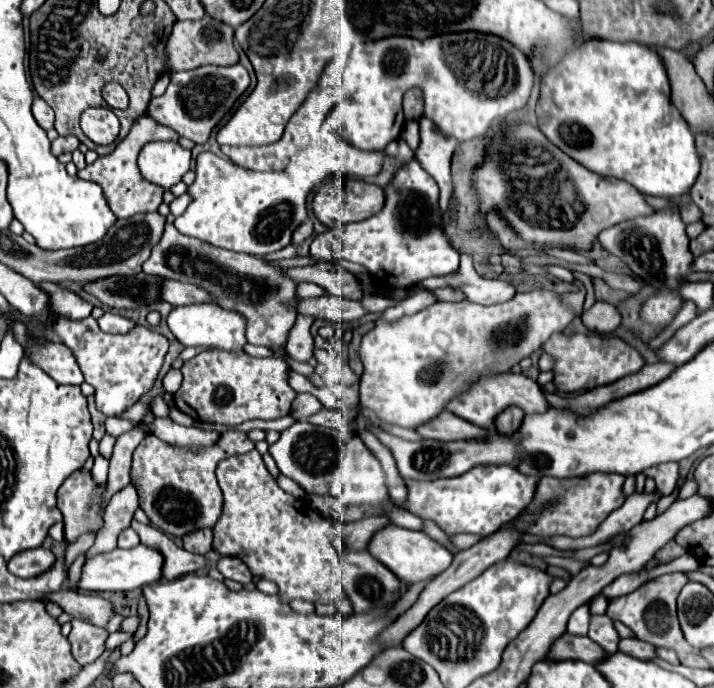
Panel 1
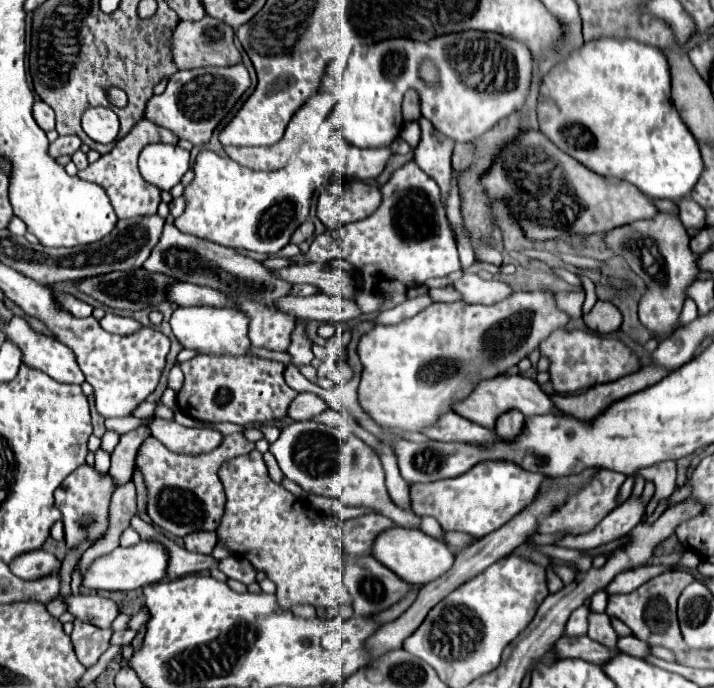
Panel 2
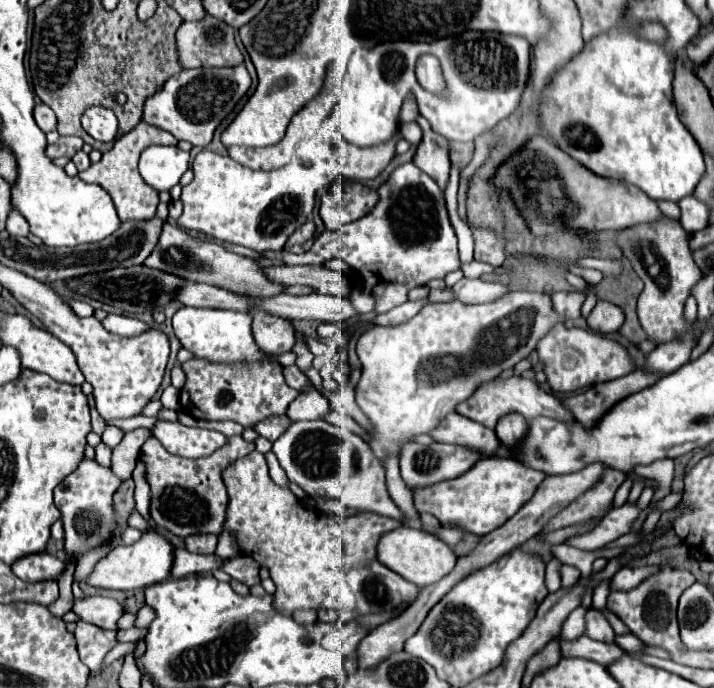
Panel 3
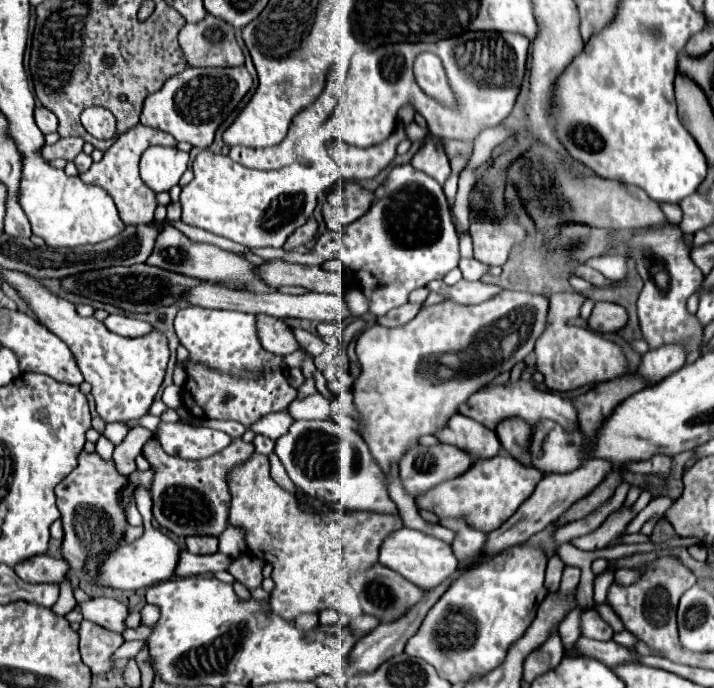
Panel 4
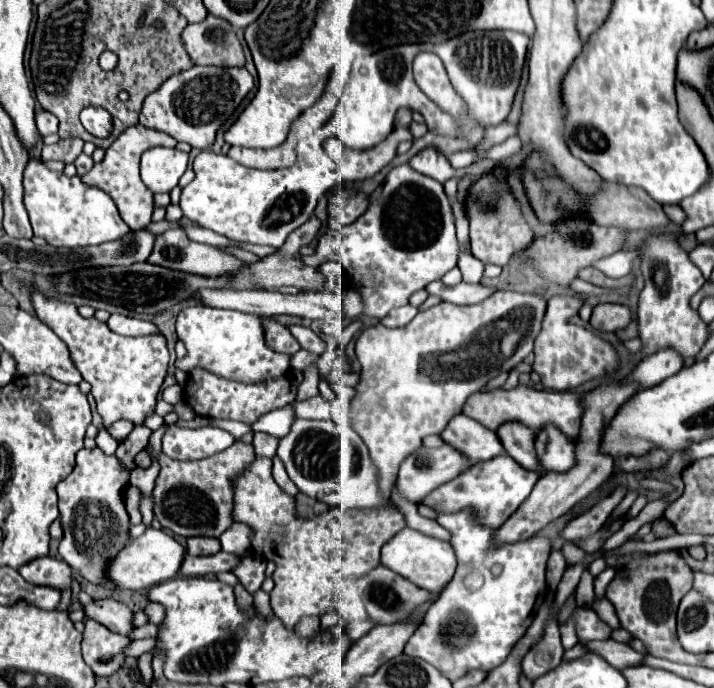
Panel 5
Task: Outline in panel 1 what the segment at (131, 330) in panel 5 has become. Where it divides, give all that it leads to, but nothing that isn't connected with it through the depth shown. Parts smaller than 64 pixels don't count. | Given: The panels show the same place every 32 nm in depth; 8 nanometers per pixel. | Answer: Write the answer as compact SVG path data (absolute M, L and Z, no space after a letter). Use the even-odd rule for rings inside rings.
M106 312L102 318L97 319L97 323L101 330L104 332L110 332L110 334L124 334L124 332L130 332L132 328L136 328L136 322L130 320L130 318L124 318L124 316L116 316L112 312Z

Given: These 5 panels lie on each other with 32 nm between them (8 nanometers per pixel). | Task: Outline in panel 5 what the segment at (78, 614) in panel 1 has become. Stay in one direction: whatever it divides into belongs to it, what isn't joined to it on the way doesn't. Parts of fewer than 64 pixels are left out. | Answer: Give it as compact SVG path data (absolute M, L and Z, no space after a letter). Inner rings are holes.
M96 600L94 604L84 606L84 612L88 618L98 620L112 632L118 632L124 636L128 636L136 628L130 608L116 600Z

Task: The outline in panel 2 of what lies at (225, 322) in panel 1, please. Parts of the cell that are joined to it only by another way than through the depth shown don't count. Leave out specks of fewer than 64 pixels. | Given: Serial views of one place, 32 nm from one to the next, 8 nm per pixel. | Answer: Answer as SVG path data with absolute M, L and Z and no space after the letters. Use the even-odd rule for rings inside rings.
M188 306L176 308L170 326L174 336L184 348L194 350L196 354L208 356L254 356L252 342L248 340L248 316L240 310L230 308L210 308L210 306Z

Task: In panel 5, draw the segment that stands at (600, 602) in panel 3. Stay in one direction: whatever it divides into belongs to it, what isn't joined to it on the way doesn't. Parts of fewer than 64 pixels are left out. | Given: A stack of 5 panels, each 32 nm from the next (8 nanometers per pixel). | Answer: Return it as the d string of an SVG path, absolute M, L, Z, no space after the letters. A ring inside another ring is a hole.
M606 566L606 570L602 570L596 578L594 578L594 590L596 590L596 596L604 596L604 590L606 590L606 584L614 578L616 570L612 566Z

